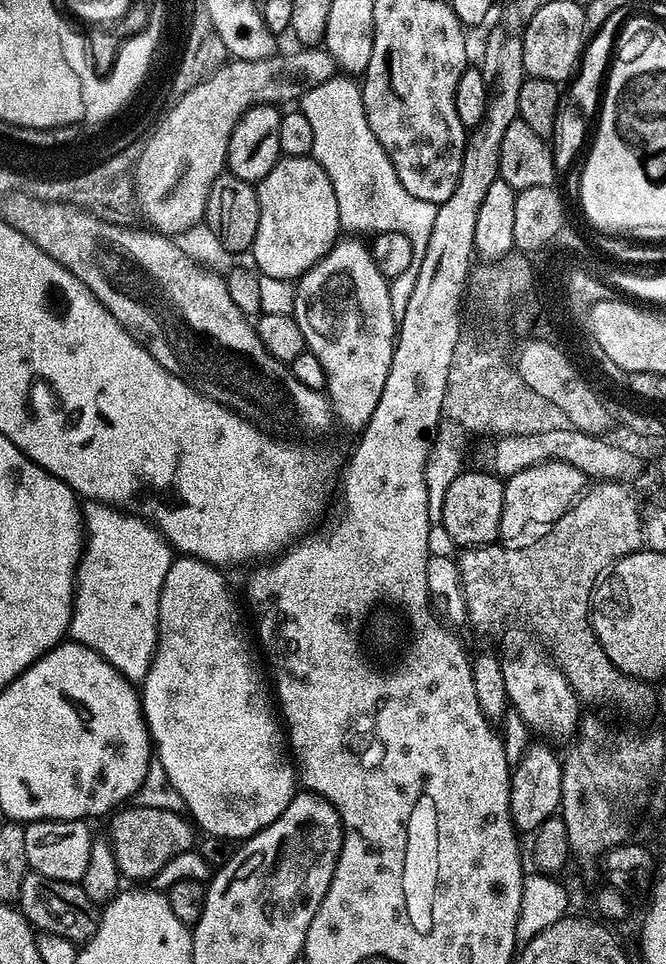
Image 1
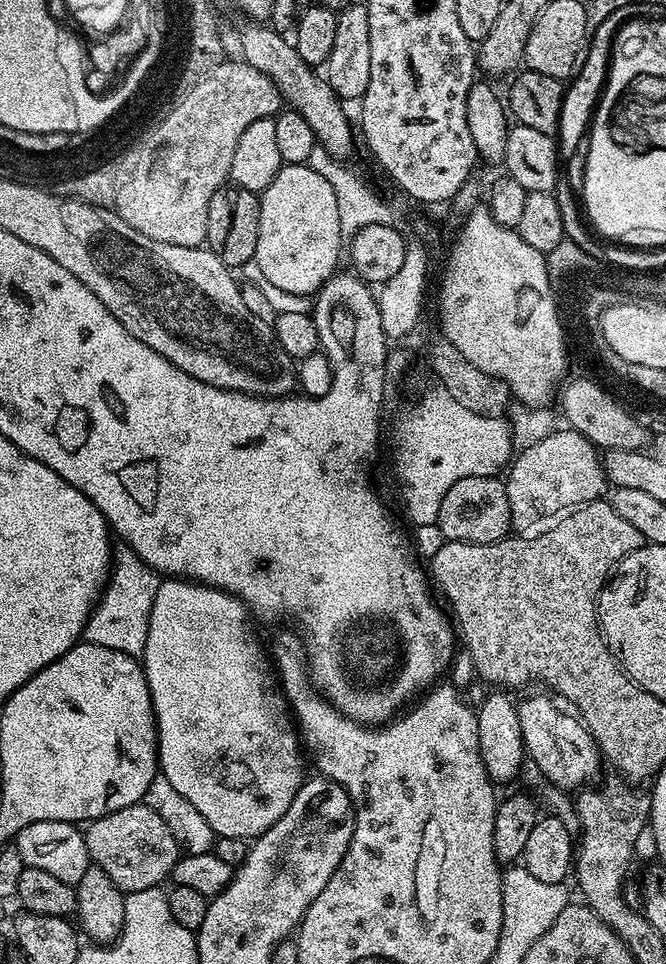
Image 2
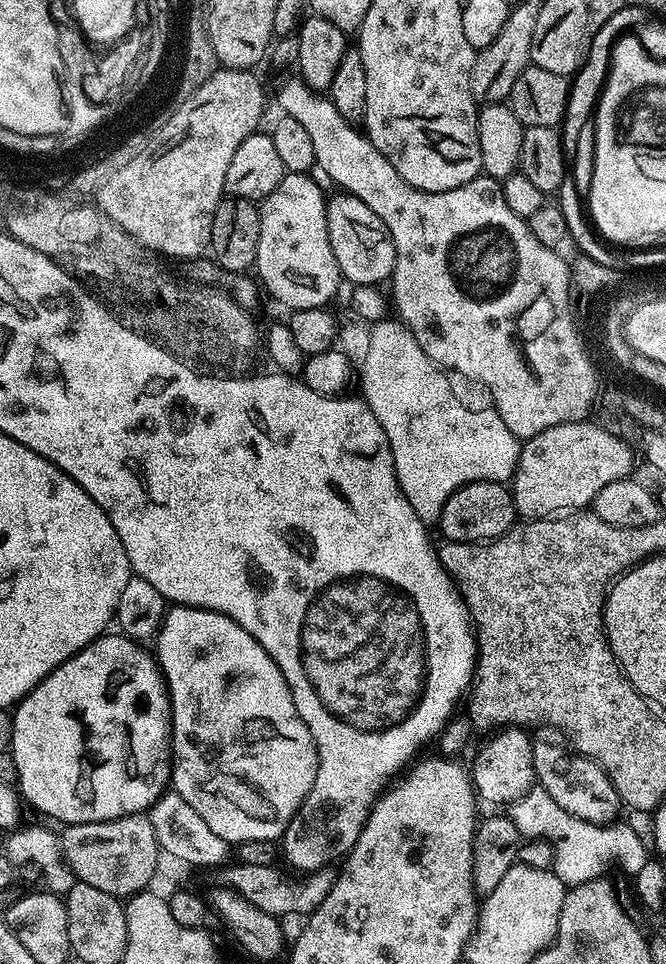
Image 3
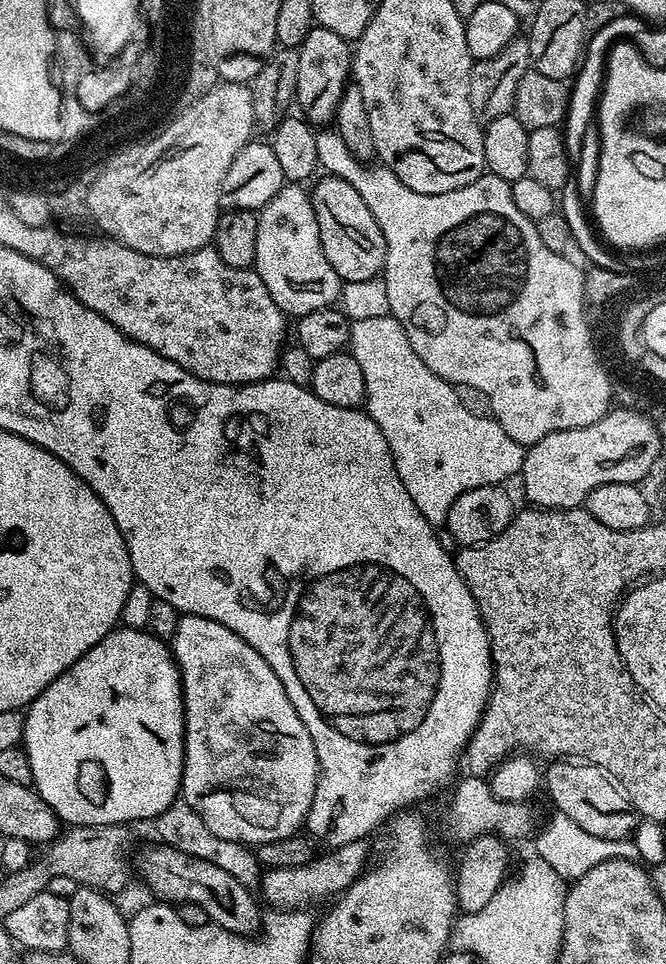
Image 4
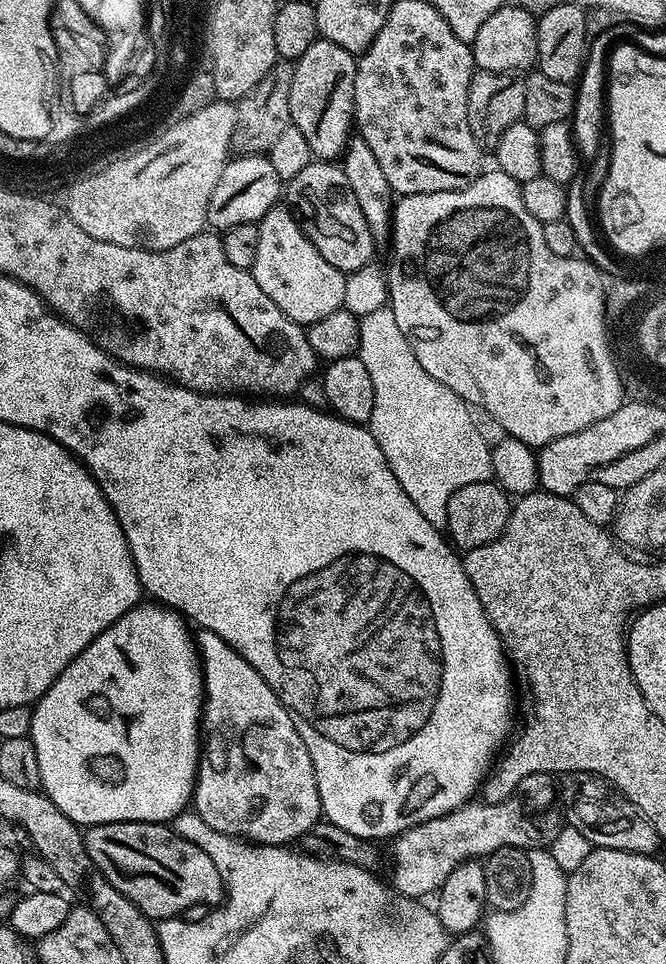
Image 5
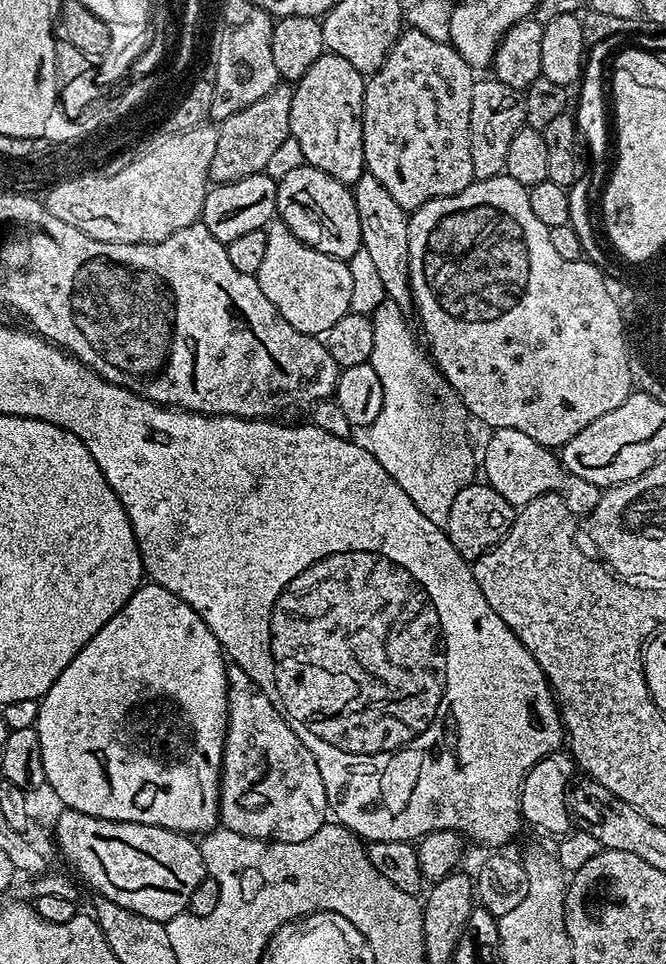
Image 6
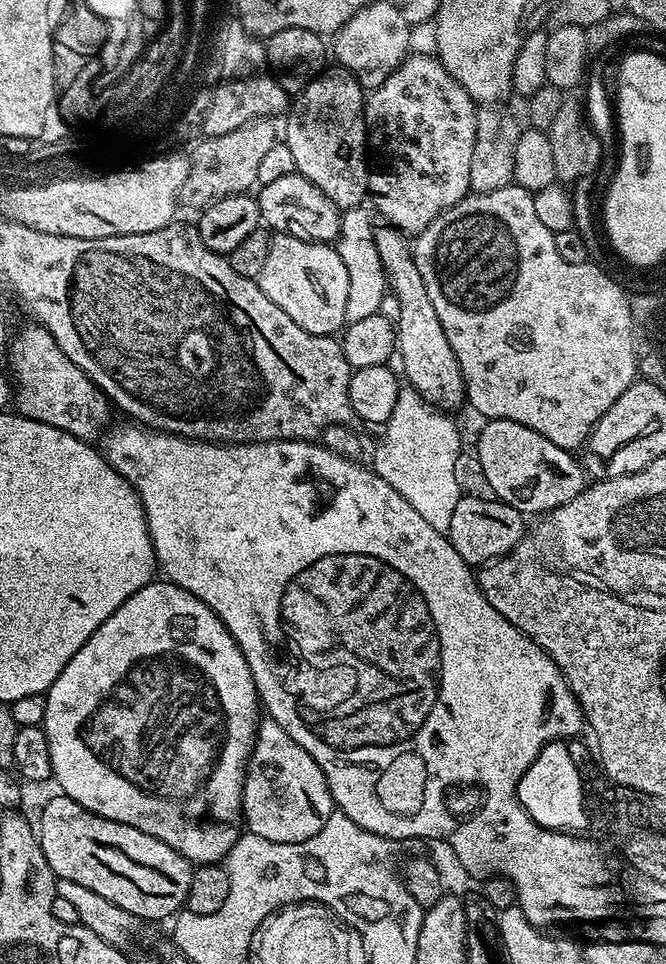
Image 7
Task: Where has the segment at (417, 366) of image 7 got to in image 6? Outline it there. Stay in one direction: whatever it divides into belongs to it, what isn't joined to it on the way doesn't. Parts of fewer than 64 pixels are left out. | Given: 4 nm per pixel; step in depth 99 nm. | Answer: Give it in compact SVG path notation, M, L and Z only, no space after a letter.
M367 174L358 178L358 182L352 188L352 197L358 206L362 249L370 254L382 286L385 287L387 299L393 300L397 309L411 309L414 301L410 286L410 262L408 261L410 258L408 249L409 213L402 206L398 206L394 198L390 198L386 186L382 186L378 178Z

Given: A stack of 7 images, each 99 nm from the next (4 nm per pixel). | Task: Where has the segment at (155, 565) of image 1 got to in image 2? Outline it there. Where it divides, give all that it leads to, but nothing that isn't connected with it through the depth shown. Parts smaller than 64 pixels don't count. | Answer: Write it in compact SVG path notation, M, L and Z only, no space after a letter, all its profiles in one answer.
M120 546L120 549L117 547L110 564L108 582L88 618L83 639L110 650L124 652L128 656L139 657L146 646L148 615L154 606L154 594L160 582L161 577L149 564L142 562L136 552L127 546Z

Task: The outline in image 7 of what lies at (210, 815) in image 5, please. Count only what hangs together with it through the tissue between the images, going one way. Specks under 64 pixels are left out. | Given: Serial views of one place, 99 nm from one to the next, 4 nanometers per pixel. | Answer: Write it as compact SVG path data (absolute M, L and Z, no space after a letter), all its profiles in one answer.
M271 718L259 721L244 773L243 823L247 831L275 844L306 842L326 826L334 811L330 786L314 758Z

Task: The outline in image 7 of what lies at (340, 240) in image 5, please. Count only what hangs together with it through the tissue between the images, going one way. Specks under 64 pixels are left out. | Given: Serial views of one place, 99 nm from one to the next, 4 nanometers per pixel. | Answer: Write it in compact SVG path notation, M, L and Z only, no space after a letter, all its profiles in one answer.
M295 172L261 185L256 197L260 219L271 231L312 243L331 243L337 239L341 209L329 202L326 196L300 173Z

